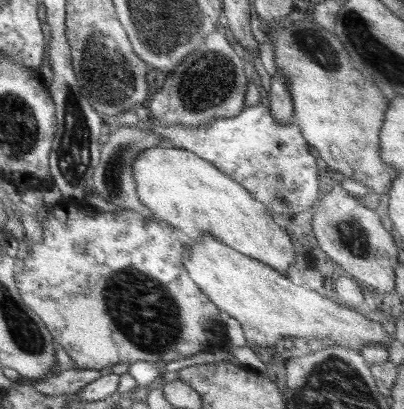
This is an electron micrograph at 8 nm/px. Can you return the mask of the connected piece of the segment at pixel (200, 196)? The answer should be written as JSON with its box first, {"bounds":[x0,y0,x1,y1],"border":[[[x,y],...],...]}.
{"bounds":[132,145,295,276],"border":[[[167,145],[155,146],[135,159],[132,176],[138,200],[153,212],[157,220],[183,231],[191,242],[198,241],[204,233],[208,233],[235,251],[270,265],[284,276],[289,266],[295,263],[293,244],[287,237],[283,224],[240,183],[195,153],[182,148],[167,147]]]}

